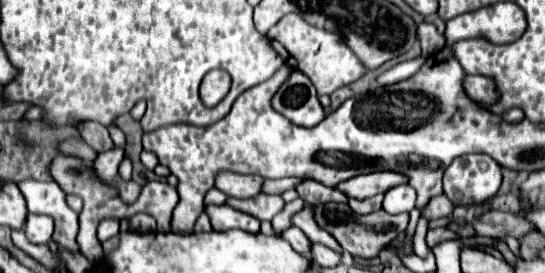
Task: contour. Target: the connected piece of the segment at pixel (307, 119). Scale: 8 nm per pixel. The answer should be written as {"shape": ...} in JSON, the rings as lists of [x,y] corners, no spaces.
{"shape":[[[291,70],[289,78],[275,92],[271,104],[297,126],[317,126],[325,118],[313,82],[297,70]]]}

